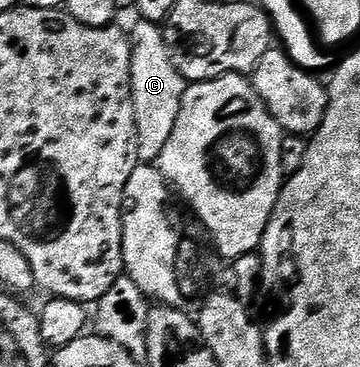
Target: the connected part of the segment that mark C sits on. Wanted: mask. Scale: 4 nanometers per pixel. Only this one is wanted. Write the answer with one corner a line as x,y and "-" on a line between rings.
138,21
134,31
129,32
132,49
132,105
136,113
138,134
138,161
142,165
157,164
168,137
180,117
180,101
188,86
184,76
172,65
163,28
156,23

